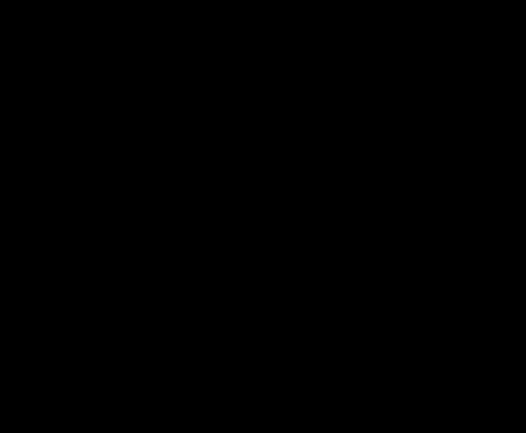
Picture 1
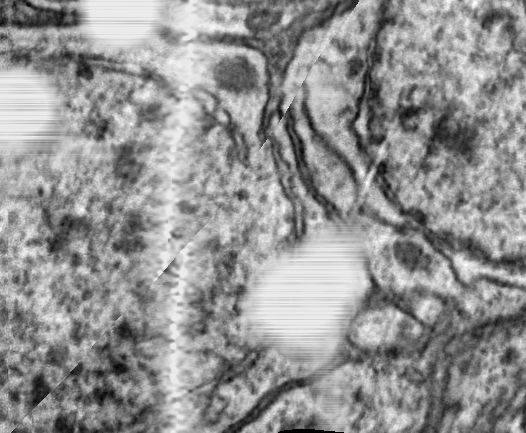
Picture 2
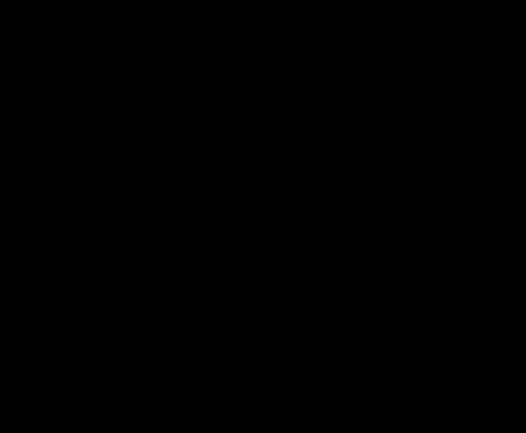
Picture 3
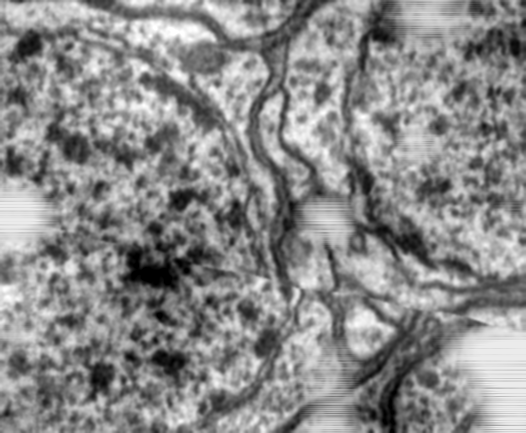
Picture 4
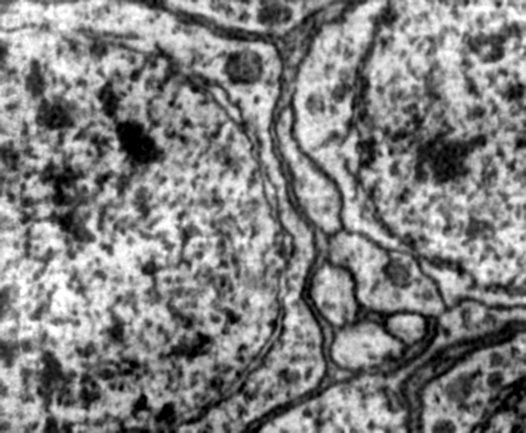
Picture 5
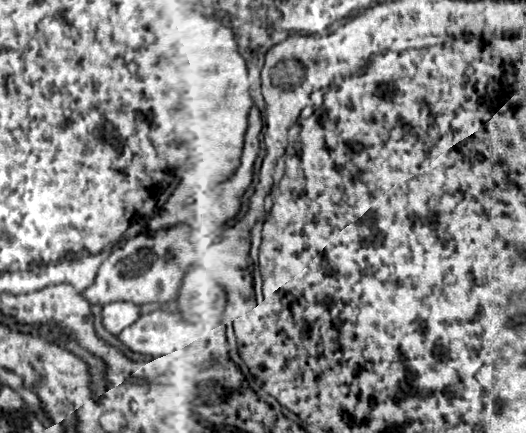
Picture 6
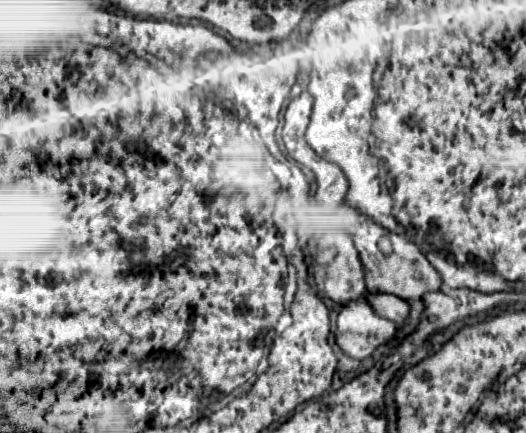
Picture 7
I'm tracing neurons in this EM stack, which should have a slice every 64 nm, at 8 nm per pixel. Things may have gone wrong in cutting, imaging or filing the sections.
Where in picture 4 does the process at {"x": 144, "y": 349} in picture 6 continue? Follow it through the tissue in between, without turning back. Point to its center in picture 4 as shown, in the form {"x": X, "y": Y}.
{"x": 367, "y": 335}

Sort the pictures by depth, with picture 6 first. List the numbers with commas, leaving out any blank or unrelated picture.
6, 2, 5, 7, 4

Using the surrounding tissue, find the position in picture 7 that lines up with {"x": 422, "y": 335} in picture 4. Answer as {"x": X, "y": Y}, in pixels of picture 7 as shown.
{"x": 417, "y": 330}

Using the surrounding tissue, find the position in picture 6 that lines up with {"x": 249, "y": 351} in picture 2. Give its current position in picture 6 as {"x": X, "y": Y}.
{"x": 273, "y": 394}

